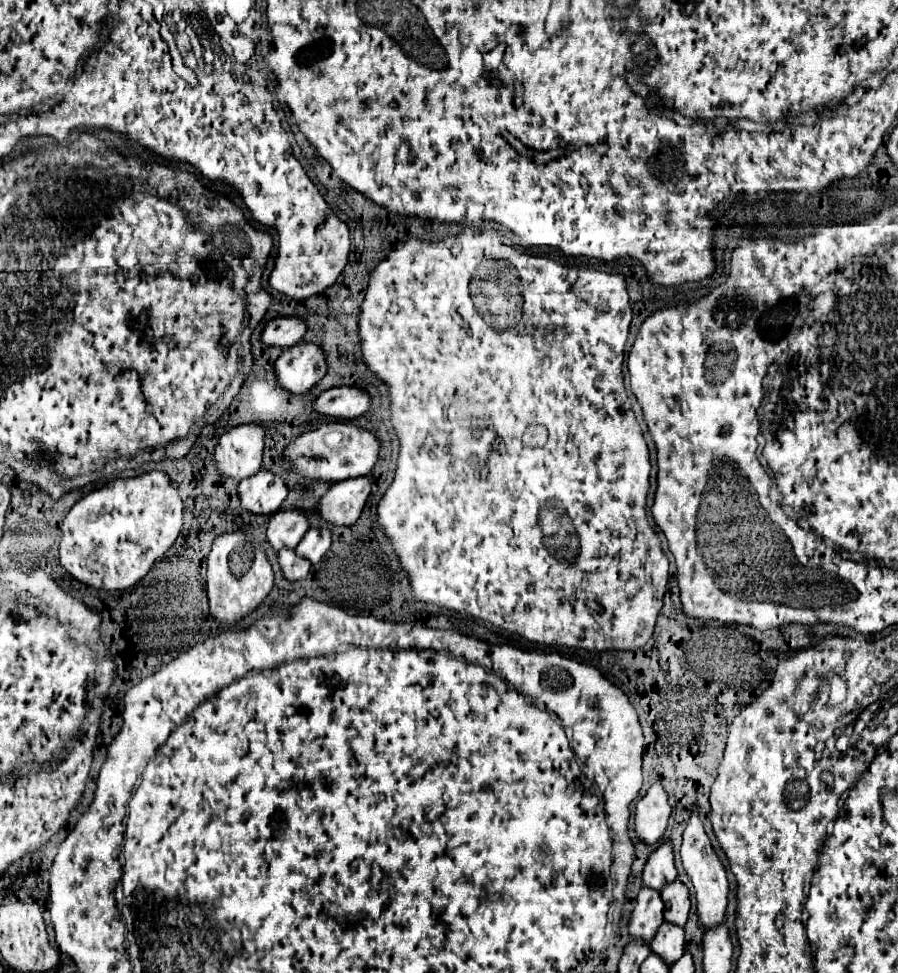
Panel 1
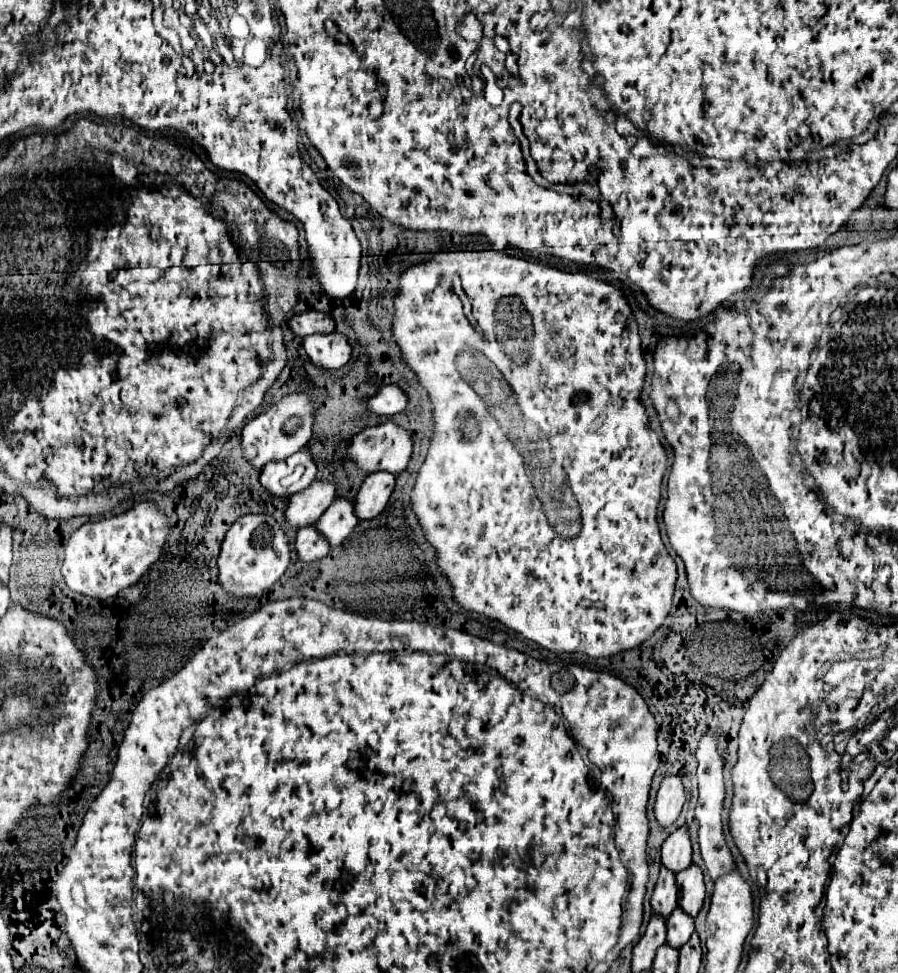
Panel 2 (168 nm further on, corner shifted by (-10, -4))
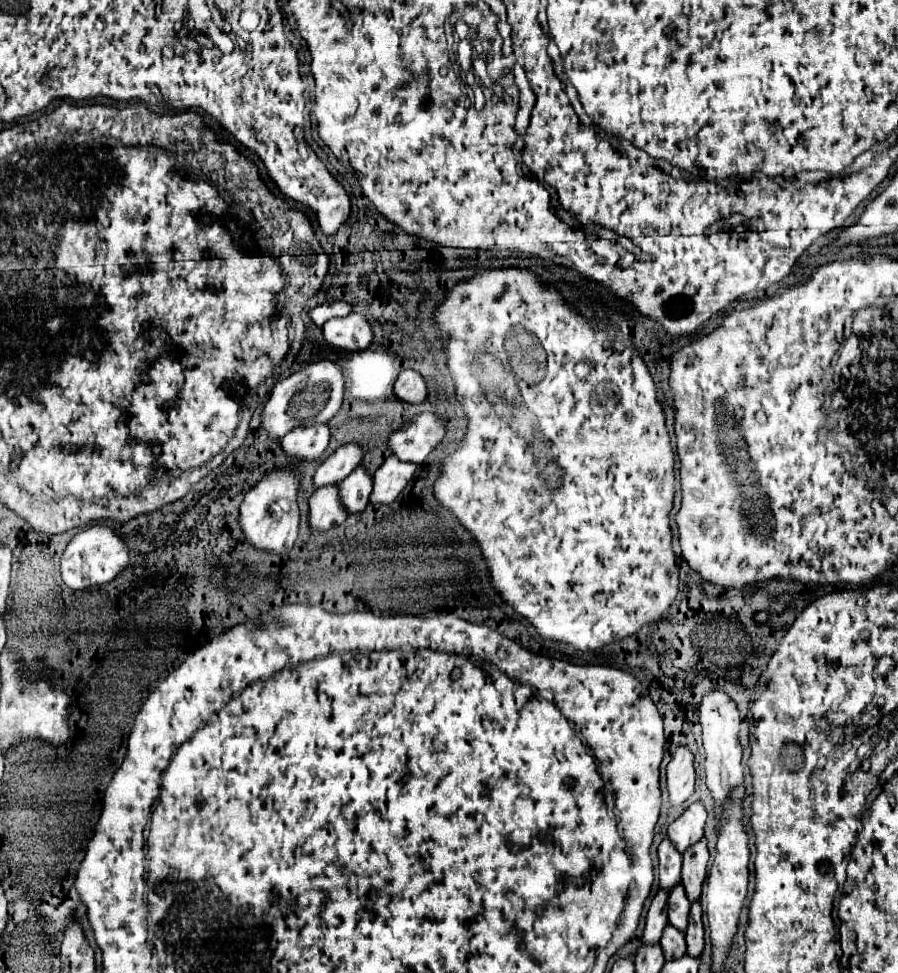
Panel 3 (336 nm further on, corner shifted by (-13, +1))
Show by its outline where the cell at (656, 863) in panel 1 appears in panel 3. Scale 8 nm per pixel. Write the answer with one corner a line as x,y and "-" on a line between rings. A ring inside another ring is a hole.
702,802
690,804
684,814
674,820
668,826
668,838
678,846
680,852
684,852
688,846
698,842
704,834
704,822
706,822
706,808

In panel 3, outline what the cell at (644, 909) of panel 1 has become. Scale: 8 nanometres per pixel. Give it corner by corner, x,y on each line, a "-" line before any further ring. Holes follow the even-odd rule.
664,838
658,846
658,870
660,870
660,888
672,888
680,882
680,864
682,854
676,850
676,846

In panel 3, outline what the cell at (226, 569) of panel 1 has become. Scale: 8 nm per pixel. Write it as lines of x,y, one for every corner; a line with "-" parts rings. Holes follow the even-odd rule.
284,466
280,470
272,470
264,474
264,478
248,490
244,502
240,506
240,526
248,542
252,542
258,550
272,550
276,554
286,554
296,538
298,538
298,486
300,476
292,466

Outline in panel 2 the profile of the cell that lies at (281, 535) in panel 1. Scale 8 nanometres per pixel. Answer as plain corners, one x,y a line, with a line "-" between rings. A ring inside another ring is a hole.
313,481
307,489
295,493
289,499
285,519
297,531
299,527
311,527
317,523
317,519
333,501
335,501
335,485
327,481

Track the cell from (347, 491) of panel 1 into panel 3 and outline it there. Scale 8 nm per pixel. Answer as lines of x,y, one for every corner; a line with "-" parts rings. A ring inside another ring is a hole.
394,456
386,458
384,464
374,472
374,490
370,496
372,504
390,504
406,488
418,470
412,462
402,462

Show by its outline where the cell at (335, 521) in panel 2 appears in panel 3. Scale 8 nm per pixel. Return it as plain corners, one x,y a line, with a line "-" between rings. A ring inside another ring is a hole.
360,464
356,470
348,474
346,480
338,484
340,500
348,508
348,512
362,512
368,504
372,490
372,476
366,474
366,468

